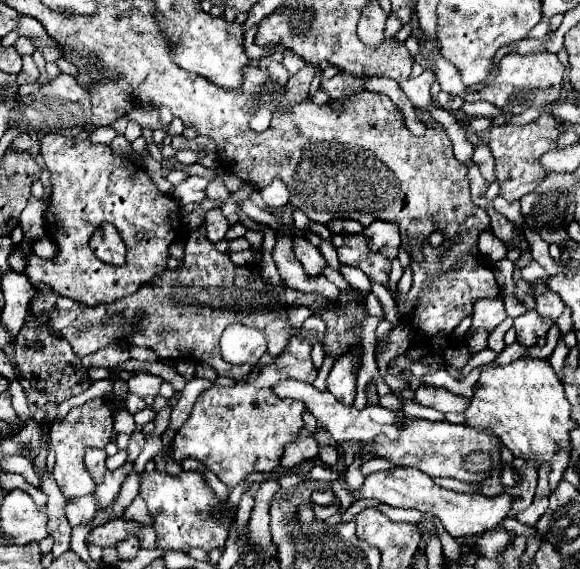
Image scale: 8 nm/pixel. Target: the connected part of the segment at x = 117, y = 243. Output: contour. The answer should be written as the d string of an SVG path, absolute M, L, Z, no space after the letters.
M102 224L90 238L92 252L110 264L124 264L124 242L112 224Z

